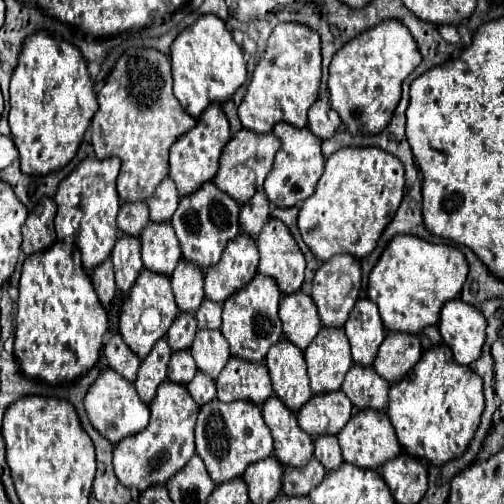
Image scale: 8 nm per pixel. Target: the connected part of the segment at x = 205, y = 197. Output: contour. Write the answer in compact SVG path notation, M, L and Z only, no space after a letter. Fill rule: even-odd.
M214 182L204 184L192 196L184 196L176 214L172 216L172 228L176 230L176 238L182 248L182 258L196 264L202 270L214 266L220 260L226 244L240 234L238 214L240 206Z

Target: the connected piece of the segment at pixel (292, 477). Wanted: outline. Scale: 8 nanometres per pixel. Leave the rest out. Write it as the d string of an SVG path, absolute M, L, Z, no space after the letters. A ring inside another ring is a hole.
M312 458L306 468L284 468L282 476L282 492L288 496L306 496L312 488L316 488L326 476L324 466Z

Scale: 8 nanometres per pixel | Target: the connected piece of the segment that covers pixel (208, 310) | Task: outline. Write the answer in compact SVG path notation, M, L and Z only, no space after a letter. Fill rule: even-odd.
M204 300L204 304L196 312L198 328L220 328L220 316L222 316L222 304L216 304L212 300Z

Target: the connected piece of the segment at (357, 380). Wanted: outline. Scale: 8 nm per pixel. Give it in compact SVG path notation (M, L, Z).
M352 366L340 388L356 408L384 410L388 406L390 384L372 366Z

